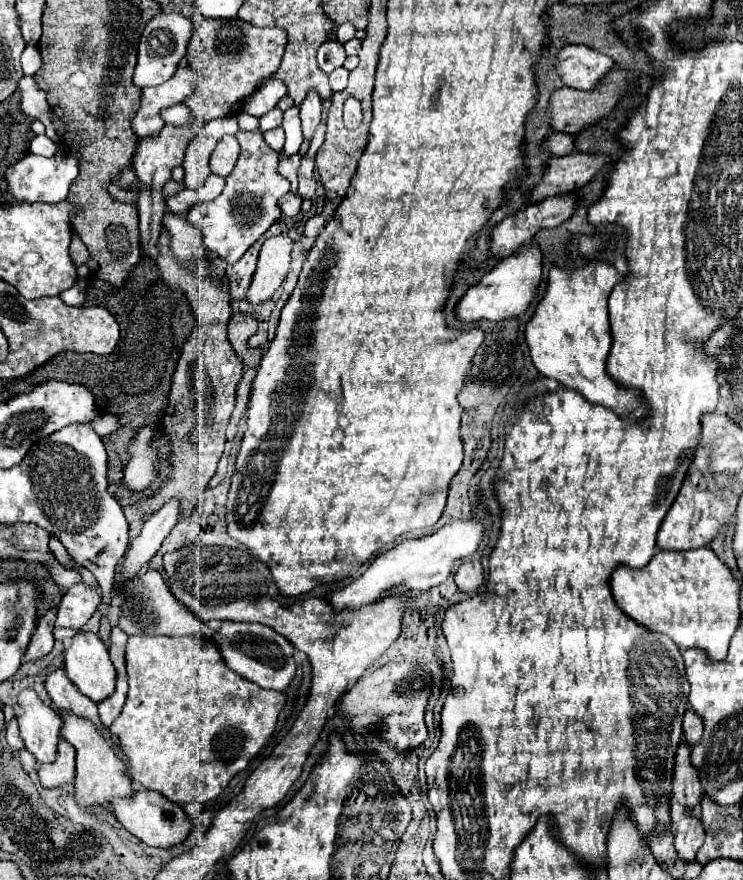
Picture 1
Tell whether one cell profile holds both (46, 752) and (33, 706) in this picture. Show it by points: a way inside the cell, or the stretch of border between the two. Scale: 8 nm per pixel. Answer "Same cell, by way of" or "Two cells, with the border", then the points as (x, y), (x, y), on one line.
Same cell, by way of (43, 729)

